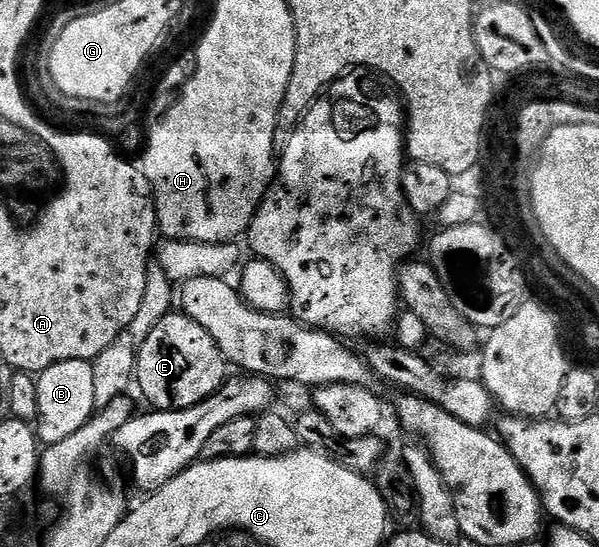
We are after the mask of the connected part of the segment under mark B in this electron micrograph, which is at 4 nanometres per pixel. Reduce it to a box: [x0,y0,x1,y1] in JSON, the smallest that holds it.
[33,360,97,447]

